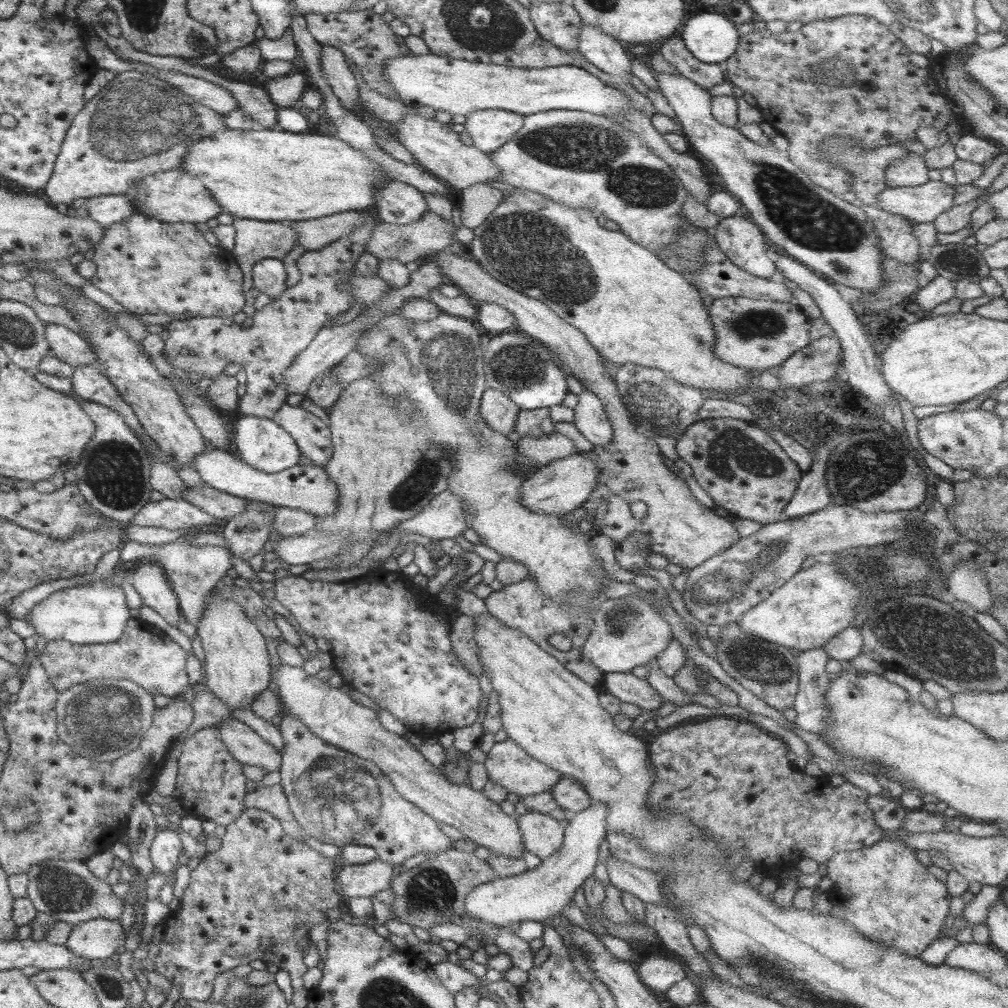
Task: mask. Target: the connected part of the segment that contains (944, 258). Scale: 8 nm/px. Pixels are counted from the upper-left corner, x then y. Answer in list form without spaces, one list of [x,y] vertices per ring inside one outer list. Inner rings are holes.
[[[964,243],[936,244],[932,246],[930,257],[926,260],[934,266],[938,276],[953,281],[980,282],[982,278],[989,276],[991,270],[986,265],[982,253]]]

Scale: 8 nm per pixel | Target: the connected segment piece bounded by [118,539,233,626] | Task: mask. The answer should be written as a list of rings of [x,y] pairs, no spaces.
[[[124,541],[120,547],[119,565],[132,566],[140,561],[158,562],[168,576],[170,586],[176,593],[182,617],[194,626],[199,623],[202,614],[206,612],[206,600],[215,586],[233,567],[231,554],[218,546],[192,546],[186,542],[175,541],[164,545],[146,545],[138,542]]]

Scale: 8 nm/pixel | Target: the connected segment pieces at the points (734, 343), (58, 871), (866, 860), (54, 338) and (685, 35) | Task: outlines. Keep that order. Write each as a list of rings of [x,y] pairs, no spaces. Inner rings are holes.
[[[727,296],[714,299],[707,311],[716,335],[715,355],[728,364],[746,370],[762,372],[779,366],[810,342],[808,330],[812,320],[794,302]]]
[[[50,859],[33,864],[27,872],[27,897],[37,911],[54,915],[57,920],[75,925],[92,919],[119,920],[122,914],[120,897],[104,879],[96,878],[87,863],[77,860]]]
[[[882,839],[858,850],[835,852],[826,864],[826,876],[834,884],[834,888],[827,891],[828,900],[832,903],[829,914],[852,922],[862,936],[892,946],[908,957],[918,957],[946,929],[944,922],[950,914],[952,898],[947,886],[918,861],[914,851],[915,848],[900,839]]]
[[[45,323],[45,337],[51,344],[50,355],[73,367],[96,365],[97,354],[77,333],[61,324]]]
[[[706,12],[683,22],[677,35],[694,58],[724,65],[738,49],[736,25],[720,14]]]

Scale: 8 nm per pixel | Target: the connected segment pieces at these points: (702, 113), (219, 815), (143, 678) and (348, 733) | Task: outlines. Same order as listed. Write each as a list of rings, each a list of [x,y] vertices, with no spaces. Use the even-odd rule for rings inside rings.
[[[649,66],[648,70],[658,81],[658,88],[668,100],[676,118],[683,127],[684,136],[690,142],[691,152],[702,161],[712,162],[718,176],[722,178],[728,191],[742,207],[742,210],[774,244],[784,248],[784,252],[797,262],[804,264],[815,275],[822,276],[830,282],[838,282],[850,288],[867,293],[870,290],[880,290],[885,286],[883,250],[871,220],[860,206],[854,206],[843,198],[838,198],[833,192],[814,184],[810,177],[802,172],[788,157],[770,140],[768,146],[756,144],[746,139],[737,128],[719,124],[711,113],[711,98],[705,88],[682,75],[657,73]]]
[[[214,727],[197,730],[183,741],[181,756],[177,760],[177,797],[186,815],[201,820],[212,820],[220,826],[228,826],[247,807],[243,804],[248,779],[238,762],[220,740]]]
[[[130,618],[124,634],[113,643],[81,645],[56,639],[48,641],[36,657],[58,692],[75,684],[99,683],[101,679],[128,679],[152,696],[160,693],[177,698],[192,686],[186,670],[186,650],[160,628],[142,619]]]
[[[280,663],[273,679],[280,690],[285,712],[297,716],[310,732],[326,743],[372,761],[390,779],[402,798],[421,808],[439,824],[458,828],[465,838],[485,846],[492,853],[514,858],[522,855],[525,846],[515,816],[504,813],[498,803],[486,798],[482,791],[472,789],[470,784],[450,782],[410,742],[386,730],[377,711],[353,701],[340,687],[322,682],[317,675],[310,676],[302,666]]]

